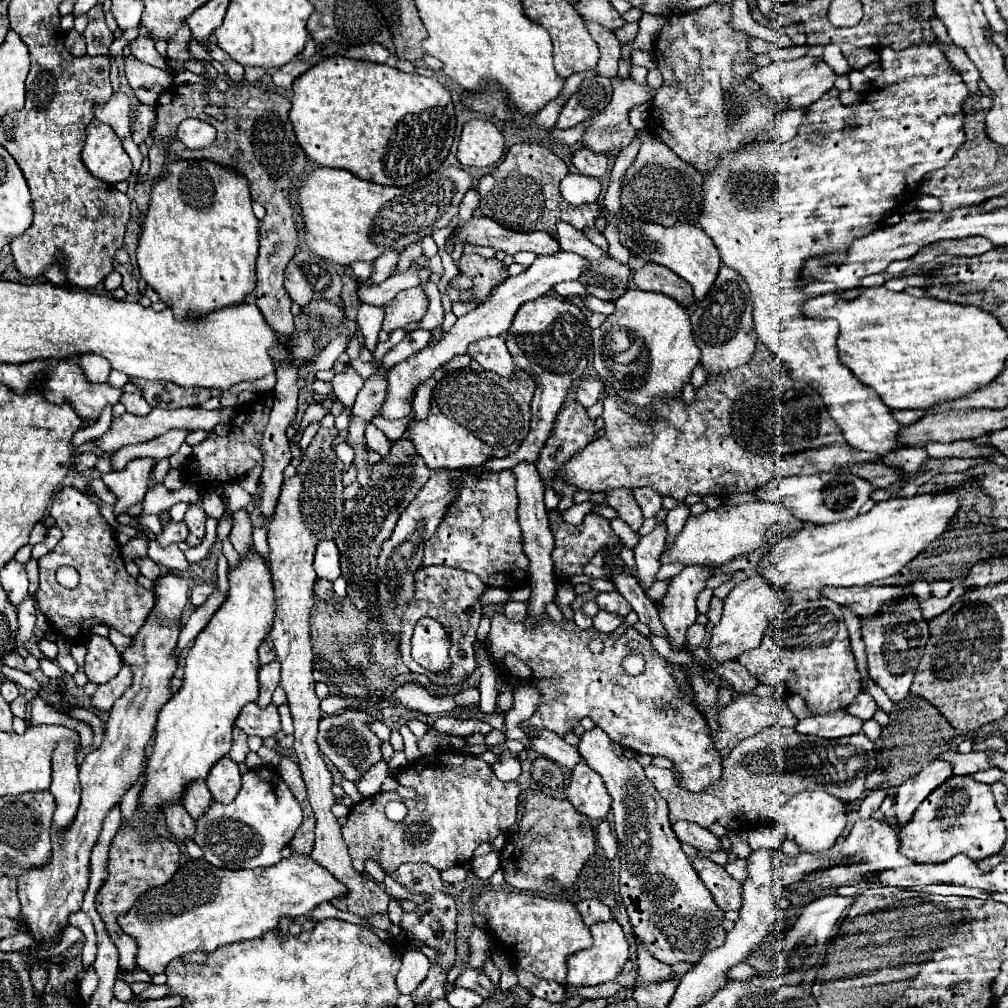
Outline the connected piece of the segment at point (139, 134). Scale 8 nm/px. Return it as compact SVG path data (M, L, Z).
M136 103L134 109L134 121L132 121L132 139L140 145L144 143L144 139L148 137L148 127L152 123L152 119L156 117L156 109L152 105L144 105L144 103Z

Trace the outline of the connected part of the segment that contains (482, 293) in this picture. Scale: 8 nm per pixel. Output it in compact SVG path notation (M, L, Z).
M462 255L460 273L472 277L472 281L474 281L474 287L472 287L474 303L480 303L494 285L502 283L508 277L508 271L502 261L484 259L480 255Z

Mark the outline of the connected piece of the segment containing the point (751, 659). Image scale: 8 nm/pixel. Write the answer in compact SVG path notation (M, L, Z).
M838 605L808 607L790 619L774 621L766 629L760 647L742 653L738 661L754 673L760 683L804 697L814 715L846 709L860 693L860 673L856 671L848 627Z

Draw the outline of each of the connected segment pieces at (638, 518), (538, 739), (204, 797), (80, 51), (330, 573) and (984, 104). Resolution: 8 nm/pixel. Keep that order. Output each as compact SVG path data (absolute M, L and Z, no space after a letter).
M614 489L614 491L608 491L606 493L606 501L618 513L618 517L630 525L630 529L634 533L640 531L645 518L640 507L638 507L638 503L632 497L632 489Z
M536 731L536 735L532 735L530 741L534 751L552 759L560 767L572 769L574 765L582 763L582 755L578 753L578 749L568 745L560 735L554 735L552 731Z
M194 783L194 785L190 785L188 789L186 789L186 793L184 793L184 807L186 807L186 811L194 817L194 821L196 819L200 819L204 813L206 813L206 809L210 807L210 803L212 803L212 795L210 795L210 791L208 791L208 787L206 787L206 783Z
M76 29L68 31L68 35L66 35L66 49L68 49L74 57L86 55L86 41L84 41L82 33L78 33Z
M320 541L316 547L316 559L314 559L316 575L328 581L334 581L340 577L340 555L334 541Z
M980 95L980 97L968 97L964 101L964 113L966 115L974 115L976 111L982 111L982 109L988 109L992 105L992 99L986 97L986 95Z

